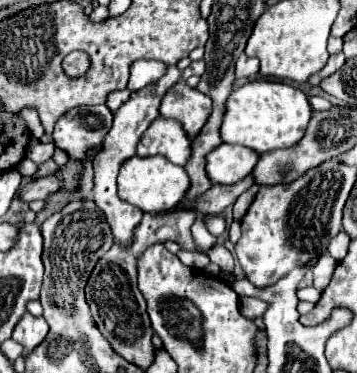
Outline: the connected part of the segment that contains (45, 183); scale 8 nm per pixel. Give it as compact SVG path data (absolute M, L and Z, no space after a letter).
M42 177L42 179L34 179L28 185L20 187L18 191L18 199L20 201L34 201L34 199L46 199L52 191L56 191L60 187L60 183L56 181L56 177Z

